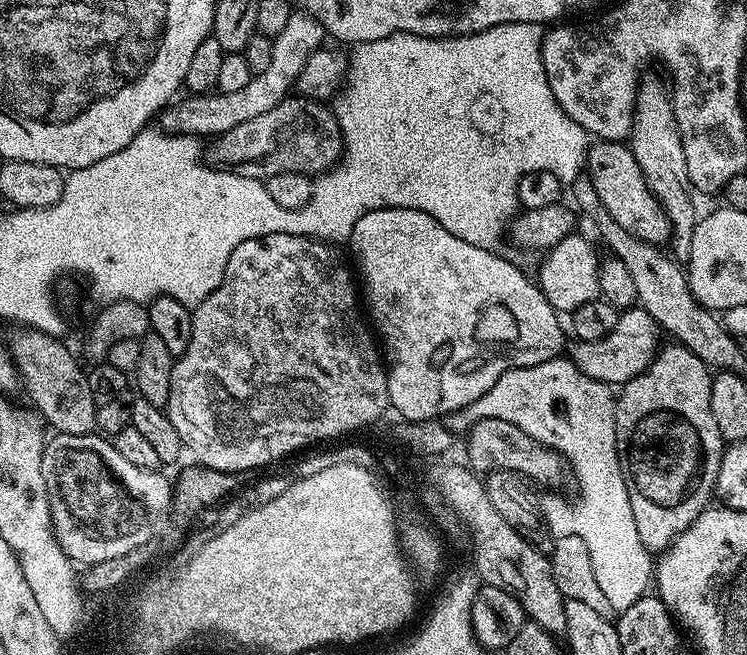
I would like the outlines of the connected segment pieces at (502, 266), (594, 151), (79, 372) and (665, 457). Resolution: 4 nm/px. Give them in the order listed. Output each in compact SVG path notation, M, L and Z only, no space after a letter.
M383 208L362 214L362 218L358 218L358 223L352 231L350 247L352 247L353 254L356 255L357 262L360 263L361 273L359 272L359 275L362 277L363 291L366 293L366 308L370 313L371 323L382 341L382 352L386 357L388 402L394 412L396 408L397 414L401 416L399 418L401 421L434 420L445 418L444 416L450 415L451 412L460 412L463 408L471 409L478 402L478 398L482 398L482 394L486 394L486 390L490 390L490 386L494 386L494 382L498 382L498 378L502 378L502 374L515 368L538 366L547 360L557 359L563 353L560 351L564 348L565 327L563 330L560 326L561 317L556 309L550 306L548 299L544 297L539 283L533 277L531 280L518 265L511 264L504 256L499 256L499 251L474 246L470 242L462 242L462 238L450 234L450 230L446 230L446 226L442 226L442 222L430 218L430 214L426 214L422 210Z
M611 140L593 143L588 150L586 172L592 177L598 198L602 198L602 204L622 230L657 246L667 245L673 239L668 216L627 143Z
M32 328L16 330L10 339L12 360L20 373L23 391L28 391L32 399L31 407L42 417L43 423L56 434L78 434L91 436L97 431L97 402L88 385L85 369L80 369L81 361L64 345L63 339L47 336Z
M679 342L661 347L641 376L619 389L616 401L616 438L630 481L632 509L644 545L653 553L667 550L713 503L726 441L712 409L713 373L707 364Z

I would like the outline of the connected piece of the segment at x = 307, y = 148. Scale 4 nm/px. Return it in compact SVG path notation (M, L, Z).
M293 95L274 110L226 130L207 145L206 160L211 167L233 172L246 178L266 182L274 174L302 174L313 178L335 168L344 155L344 135L336 120L336 113L327 103Z

